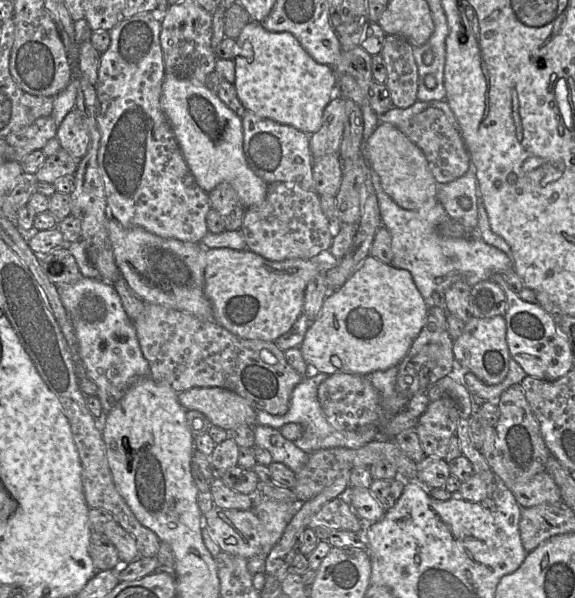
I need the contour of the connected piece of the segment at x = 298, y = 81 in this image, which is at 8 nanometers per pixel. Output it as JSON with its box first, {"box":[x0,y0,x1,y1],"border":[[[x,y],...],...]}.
{"box":[233,20,338,135],"border":[[[250,20],[236,38],[233,60],[235,63],[234,86],[246,110],[260,118],[293,126],[308,135],[319,129],[325,107],[338,92],[337,73],[330,66],[317,63],[290,32],[271,32],[266,30],[261,22]]]}

